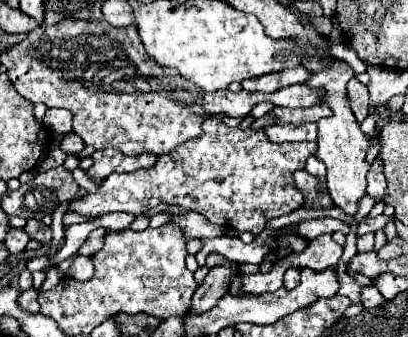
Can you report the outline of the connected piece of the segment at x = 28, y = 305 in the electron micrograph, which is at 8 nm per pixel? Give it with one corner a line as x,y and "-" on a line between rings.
28,289
20,293
18,298
19,306
32,314
38,313
40,305
37,302
38,294
34,289

